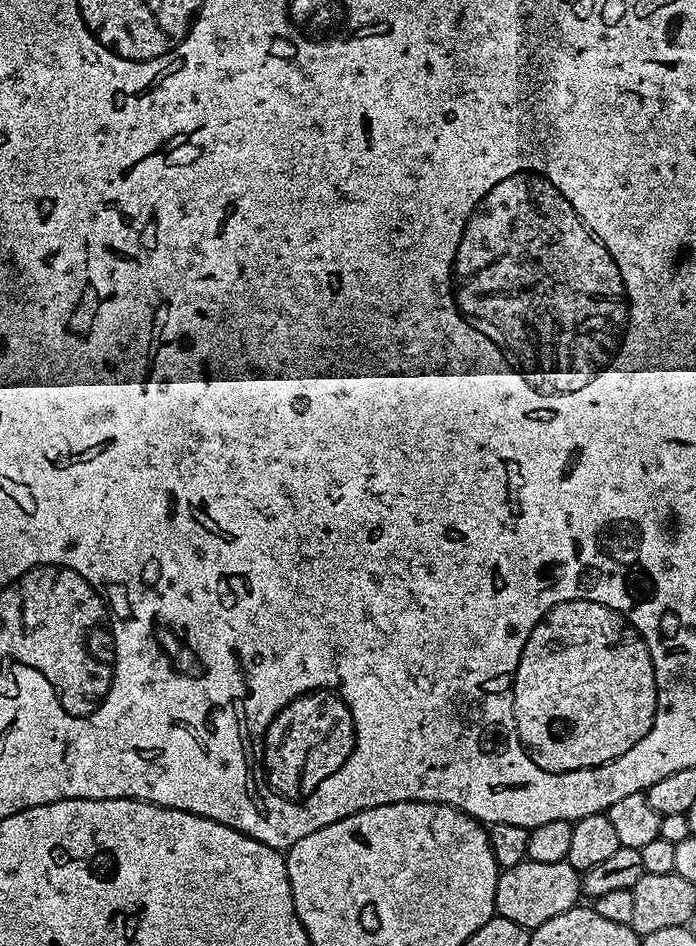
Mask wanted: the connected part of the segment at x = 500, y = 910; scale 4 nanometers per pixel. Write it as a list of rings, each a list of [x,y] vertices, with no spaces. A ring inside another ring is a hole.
[[[524,860],[518,866],[510,866],[501,871],[496,887],[496,915],[518,922],[518,926],[535,930],[550,918],[566,914],[577,907],[582,896],[582,876],[567,860],[562,862],[534,862]]]

